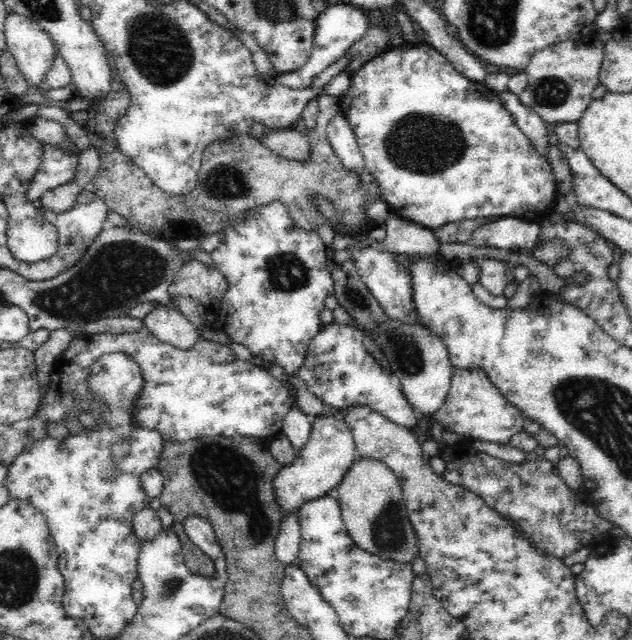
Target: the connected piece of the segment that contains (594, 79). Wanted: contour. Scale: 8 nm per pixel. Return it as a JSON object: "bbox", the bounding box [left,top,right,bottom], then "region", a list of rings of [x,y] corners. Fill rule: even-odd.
{"bbox":[517,40,603,126],"region":[[[566,40],[541,49],[532,55],[525,67],[528,85],[517,94],[517,99],[550,126],[578,121],[591,101],[592,91],[600,84],[603,59],[602,44],[594,47],[594,43]]]}

